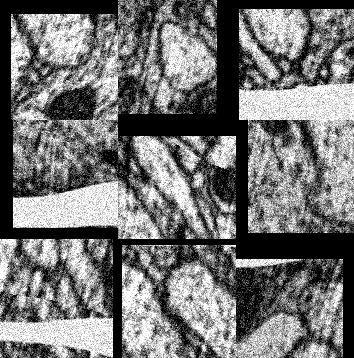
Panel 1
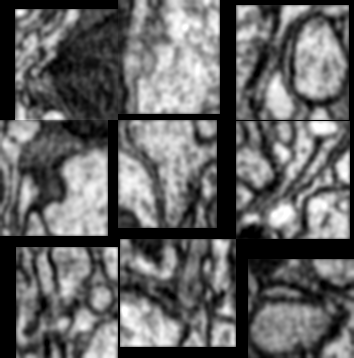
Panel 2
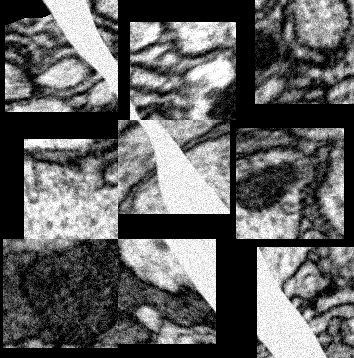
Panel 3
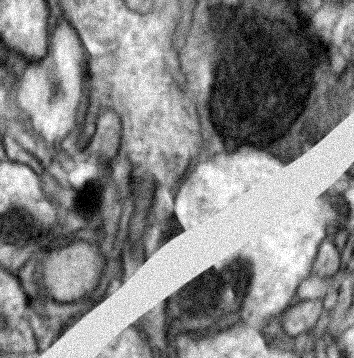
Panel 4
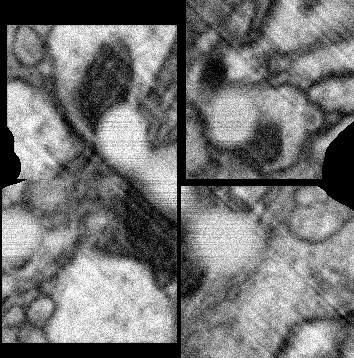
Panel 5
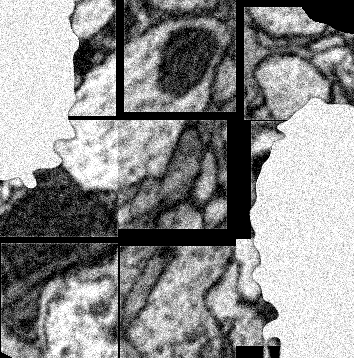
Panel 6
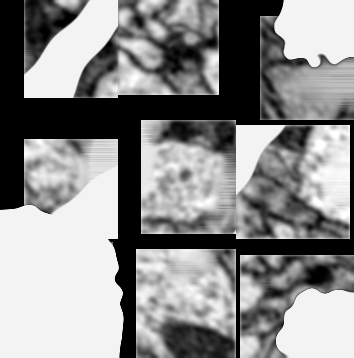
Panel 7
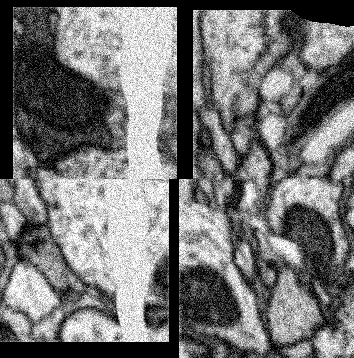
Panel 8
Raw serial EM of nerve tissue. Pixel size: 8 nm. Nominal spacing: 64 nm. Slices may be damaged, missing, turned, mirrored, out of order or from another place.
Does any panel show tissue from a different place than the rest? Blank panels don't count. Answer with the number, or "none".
1

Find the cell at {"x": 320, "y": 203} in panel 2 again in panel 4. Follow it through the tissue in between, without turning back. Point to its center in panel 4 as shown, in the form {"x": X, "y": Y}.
{"x": 12, "y": 208}

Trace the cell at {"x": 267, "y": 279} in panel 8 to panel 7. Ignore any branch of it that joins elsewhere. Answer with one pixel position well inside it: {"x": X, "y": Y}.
{"x": 274, "y": 52}

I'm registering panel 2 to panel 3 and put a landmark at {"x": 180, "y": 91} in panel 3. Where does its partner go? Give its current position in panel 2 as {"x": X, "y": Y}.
{"x": 278, "y": 196}

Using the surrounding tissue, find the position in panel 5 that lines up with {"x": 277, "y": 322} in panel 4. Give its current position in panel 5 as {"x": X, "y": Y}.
{"x": 48, "y": 61}

